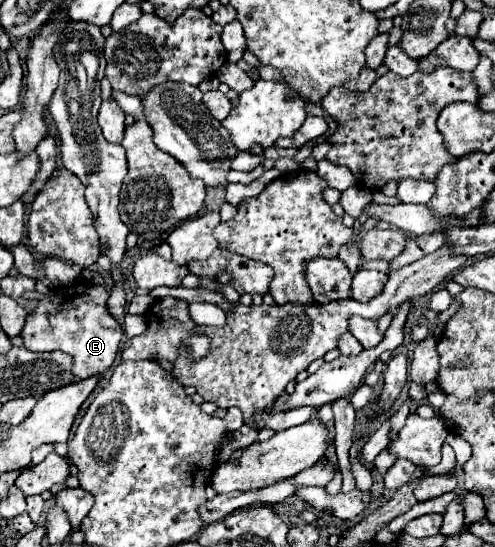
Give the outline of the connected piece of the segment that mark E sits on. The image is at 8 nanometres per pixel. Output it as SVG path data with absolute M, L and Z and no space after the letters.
M78 280L76 284L66 288L56 288L46 300L38 302L34 314L26 318L26 326L20 334L24 348L32 352L62 350L66 354L72 354L72 372L78 378L90 378L108 370L116 358L118 344L122 340L122 328L108 314L106 300L108 292L102 286L86 284L84 280Z

